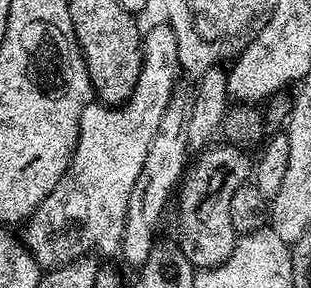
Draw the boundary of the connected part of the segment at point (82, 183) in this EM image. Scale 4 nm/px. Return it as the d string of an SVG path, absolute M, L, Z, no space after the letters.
M167 21L145 29L142 34L142 68L138 84L131 98L118 106L89 104L80 121L80 139L72 156L71 173L76 173L76 186L84 197L88 209L88 238L104 254L116 254L120 249L124 217L142 164L146 164L146 152L158 132L158 123L170 96L178 85L176 74L180 70L178 44Z

